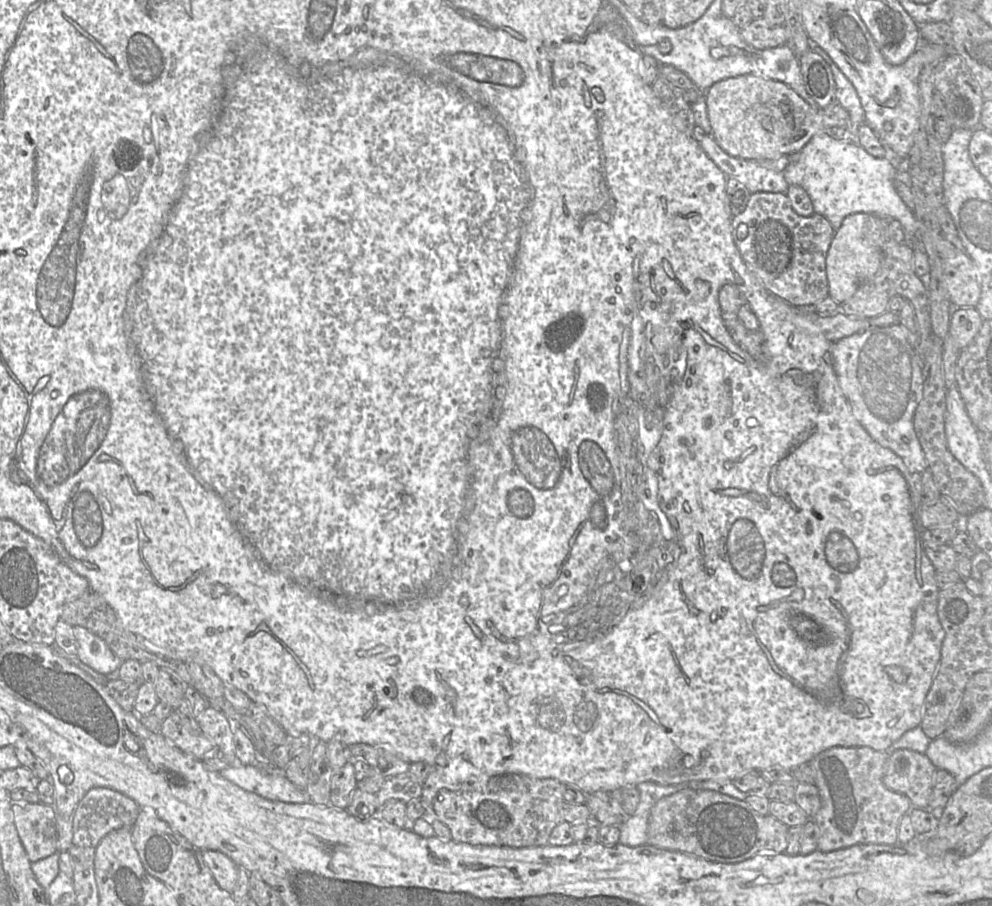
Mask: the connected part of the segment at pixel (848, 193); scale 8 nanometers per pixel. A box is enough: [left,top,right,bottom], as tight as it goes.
[783,39,918,248]

